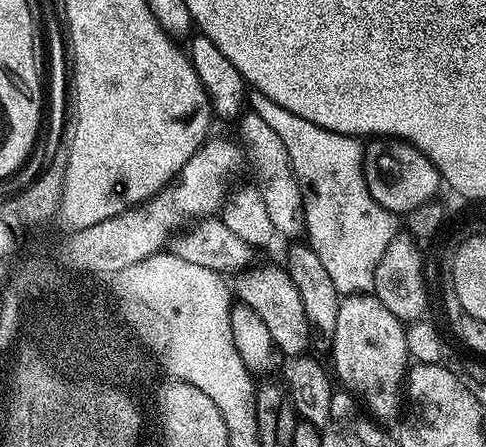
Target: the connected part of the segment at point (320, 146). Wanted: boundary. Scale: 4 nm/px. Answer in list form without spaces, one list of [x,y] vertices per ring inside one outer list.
[[[248,91],[245,100],[250,111],[256,112],[266,121],[266,125],[281,138],[288,150],[292,172],[303,194],[305,240],[317,257],[321,258],[329,278],[333,278],[333,286],[337,286],[337,290],[343,296],[370,293],[375,286],[377,262],[381,262],[381,254],[385,254],[389,242],[396,239],[397,216],[396,213],[381,207],[373,198],[373,194],[369,194],[369,186],[363,173],[364,145],[354,136],[337,134],[333,130],[313,126],[313,122],[305,122],[301,114],[292,114],[289,110],[277,106],[277,102],[273,102],[273,98],[269,98],[263,92]]]

